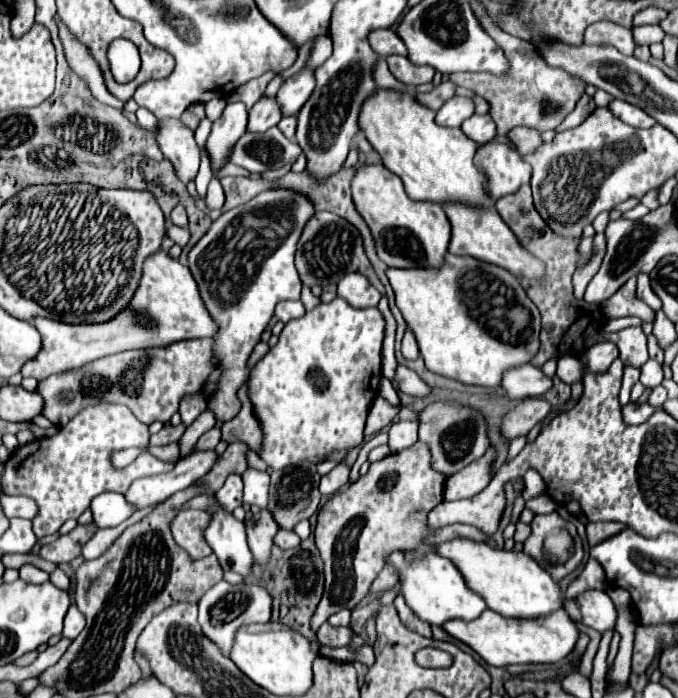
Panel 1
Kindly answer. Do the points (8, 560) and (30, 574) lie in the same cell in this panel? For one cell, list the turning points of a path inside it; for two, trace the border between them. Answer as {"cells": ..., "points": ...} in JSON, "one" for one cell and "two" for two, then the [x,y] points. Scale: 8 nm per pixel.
{"cells":"two","points":[[19,570],[23,565],[33,564],[35,565],[35,567],[38,567],[39,569],[42,569],[43,571],[46,571],[48,574],[50,574]]}

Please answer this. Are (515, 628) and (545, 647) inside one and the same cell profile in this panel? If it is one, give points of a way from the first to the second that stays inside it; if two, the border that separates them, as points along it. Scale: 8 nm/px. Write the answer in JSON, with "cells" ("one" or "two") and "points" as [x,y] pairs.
{"cells":"one","points":[[523,644]]}

